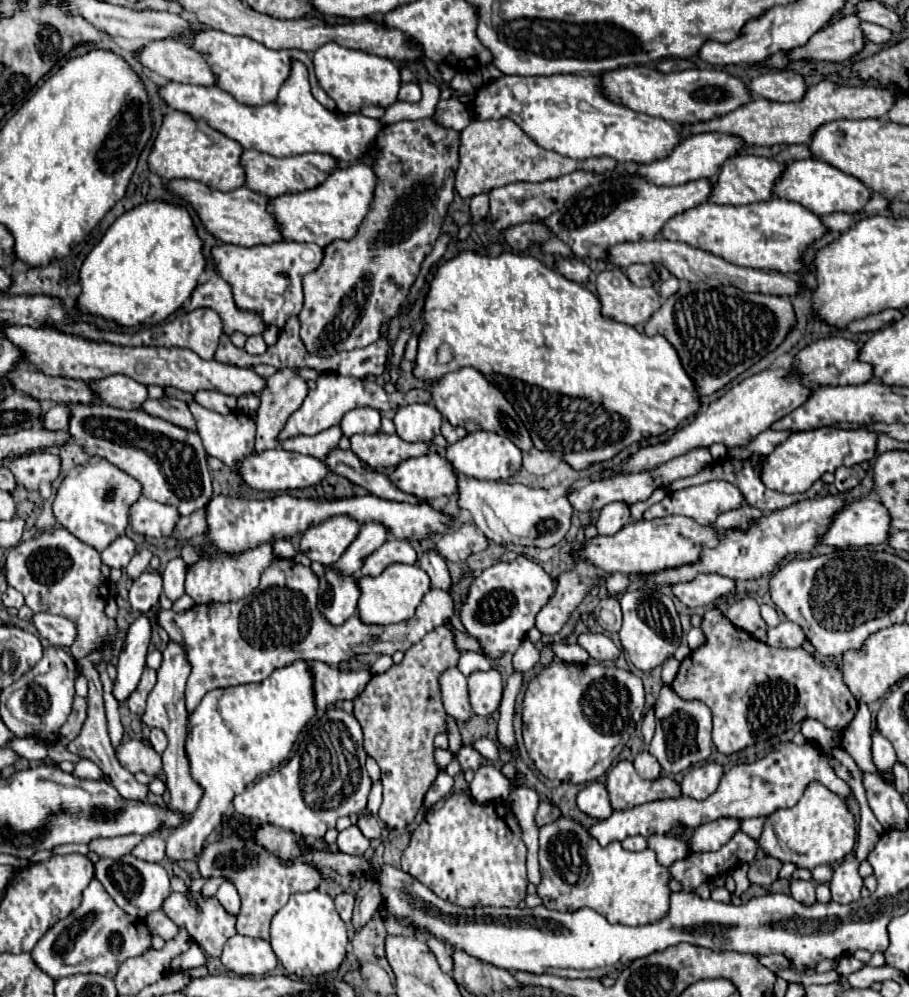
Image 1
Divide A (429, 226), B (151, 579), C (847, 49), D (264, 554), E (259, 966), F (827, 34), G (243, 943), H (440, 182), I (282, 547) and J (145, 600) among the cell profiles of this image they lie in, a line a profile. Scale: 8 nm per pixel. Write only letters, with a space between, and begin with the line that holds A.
A H
B J
C F
D
E G
I

